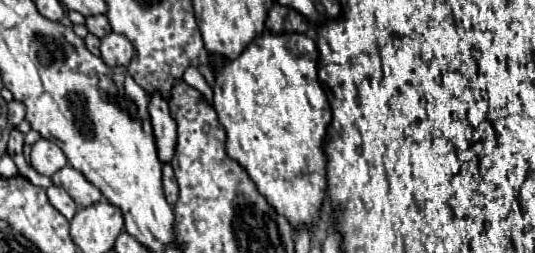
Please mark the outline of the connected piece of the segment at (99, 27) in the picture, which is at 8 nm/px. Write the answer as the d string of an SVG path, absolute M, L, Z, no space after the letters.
M90 16L90 18L86 18L86 28L88 28L90 34L94 34L98 38L104 38L104 36L108 36L112 32L110 22L108 22L106 16Z

